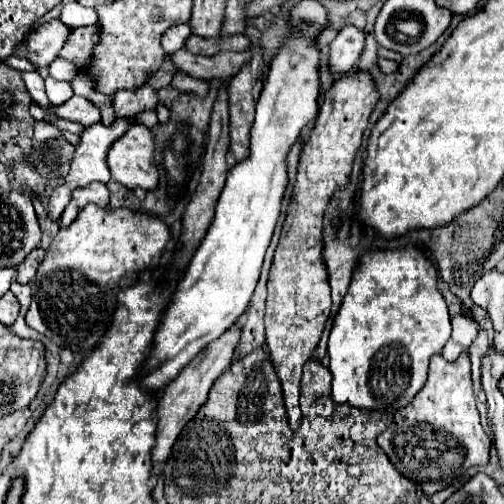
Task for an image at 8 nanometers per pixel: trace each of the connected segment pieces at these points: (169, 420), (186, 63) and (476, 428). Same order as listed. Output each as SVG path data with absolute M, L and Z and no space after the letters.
M233 324L225 332L225 336L221 336L215 342L211 342L203 352L199 352L193 358L193 362L159 396L159 400L157 400L157 432L155 432L155 444L151 448L151 464L153 464L153 468L161 466L169 458L171 446L175 444L179 432L183 430L183 426L191 418L195 418L199 408L205 404L213 382L229 368L233 352L235 352L235 346L239 342L239 334L241 334L241 324Z
M181 48L173 54L173 62L179 70L195 76L195 78L231 78L237 74L247 62L249 62L251 52L217 52L215 56L195 56L189 50Z
M463 352L455 362L447 362L439 354L433 356L423 390L411 400L409 408L395 412L393 424L379 434L377 444L395 468L417 482L427 496L457 482L471 466L487 464L491 438L483 432L479 422L469 354Z

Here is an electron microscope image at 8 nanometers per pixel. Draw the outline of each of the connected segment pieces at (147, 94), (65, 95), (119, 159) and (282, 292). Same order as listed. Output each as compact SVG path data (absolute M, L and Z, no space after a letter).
M145 82L141 88L135 90L121 90L113 96L113 108L115 116L119 118L131 118L143 110L153 110L157 106L157 92Z
M51 76L45 78L45 88L47 88L47 96L51 102L67 102L71 96L73 96L73 90L71 90L71 84L69 82L61 82L61 80L55 80Z
M135 124L109 150L107 162L117 182L127 188L155 190L159 170L155 164L153 132L143 124Z
M349 72L341 80L333 82L325 94L325 102L319 110L315 128L311 130L297 168L297 182L293 188L293 202L289 202L287 218L281 230L279 246L273 256L273 264L267 280L267 306L265 306L265 340L273 360L273 368L279 376L289 426L293 430L301 424L299 410L299 382L305 362L313 356L319 344L325 322L331 314L331 292L321 258L321 224L323 212L331 194L347 186L351 164L357 148L361 146L363 130L379 100L373 78L363 72Z

